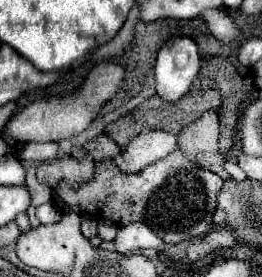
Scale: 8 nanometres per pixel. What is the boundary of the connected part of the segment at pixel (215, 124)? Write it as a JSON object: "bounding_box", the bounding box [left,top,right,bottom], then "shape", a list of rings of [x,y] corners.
{"bounding_box":[177,110,229,180],"shape":[[[209,110],[201,114],[195,122],[181,128],[177,134],[179,150],[197,166],[209,168],[223,180],[229,178],[223,164],[225,158],[219,152],[219,118],[217,112]]]}

